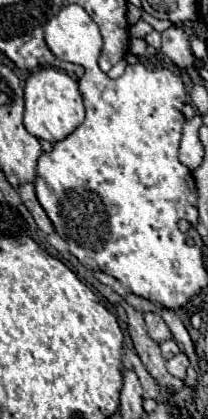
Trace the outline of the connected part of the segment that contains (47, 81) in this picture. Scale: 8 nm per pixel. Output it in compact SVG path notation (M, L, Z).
M45 67L35 71L25 83L25 129L37 137L47 139L49 143L63 141L69 133L73 133L85 119L83 99L77 89L77 81L67 73L57 71L53 67Z

